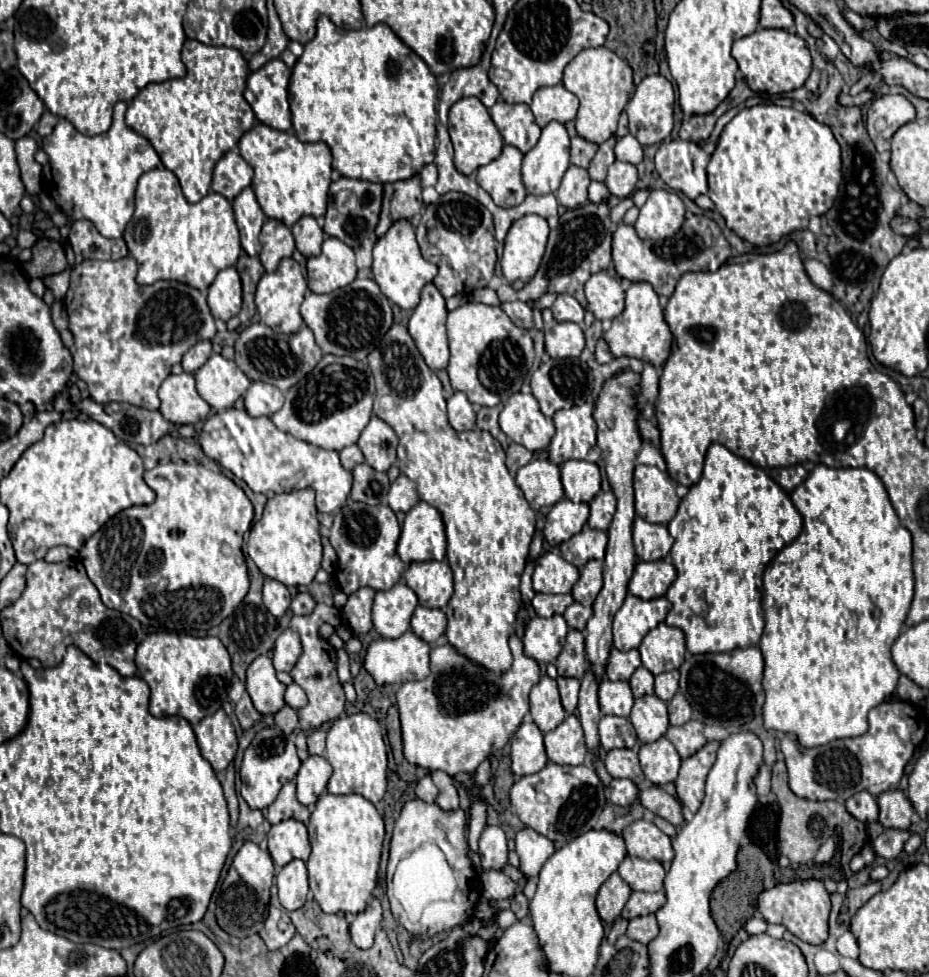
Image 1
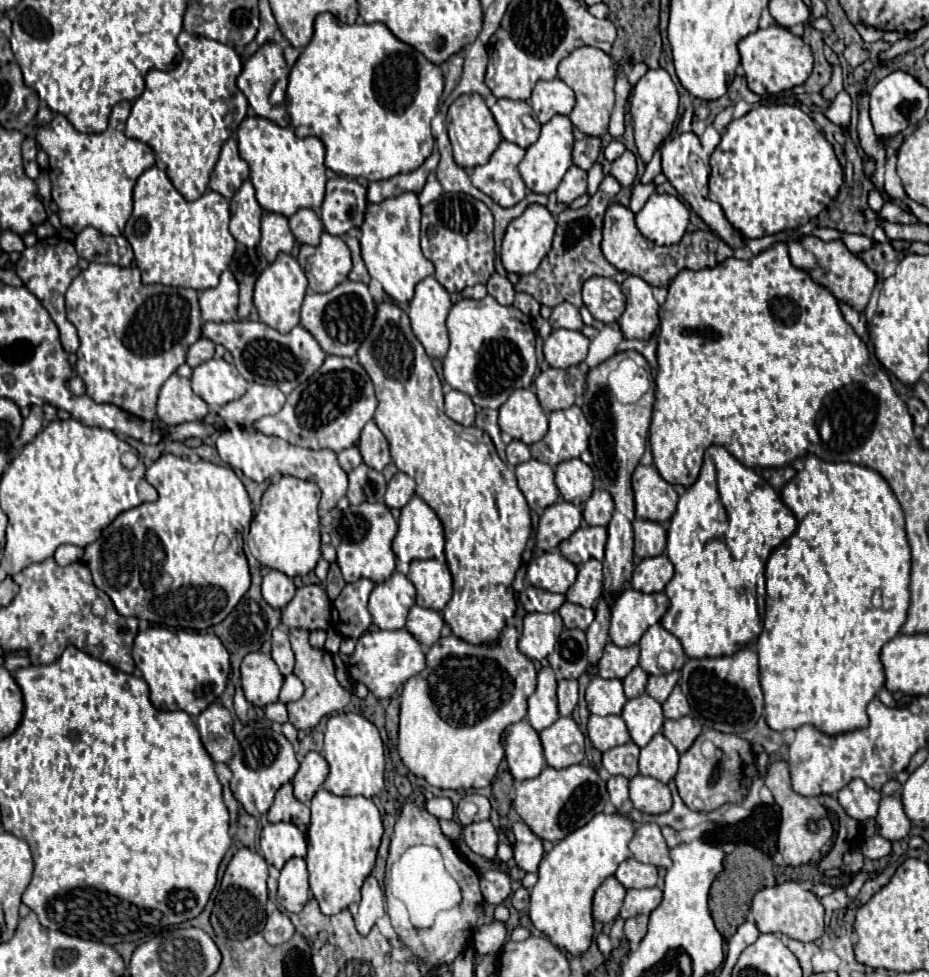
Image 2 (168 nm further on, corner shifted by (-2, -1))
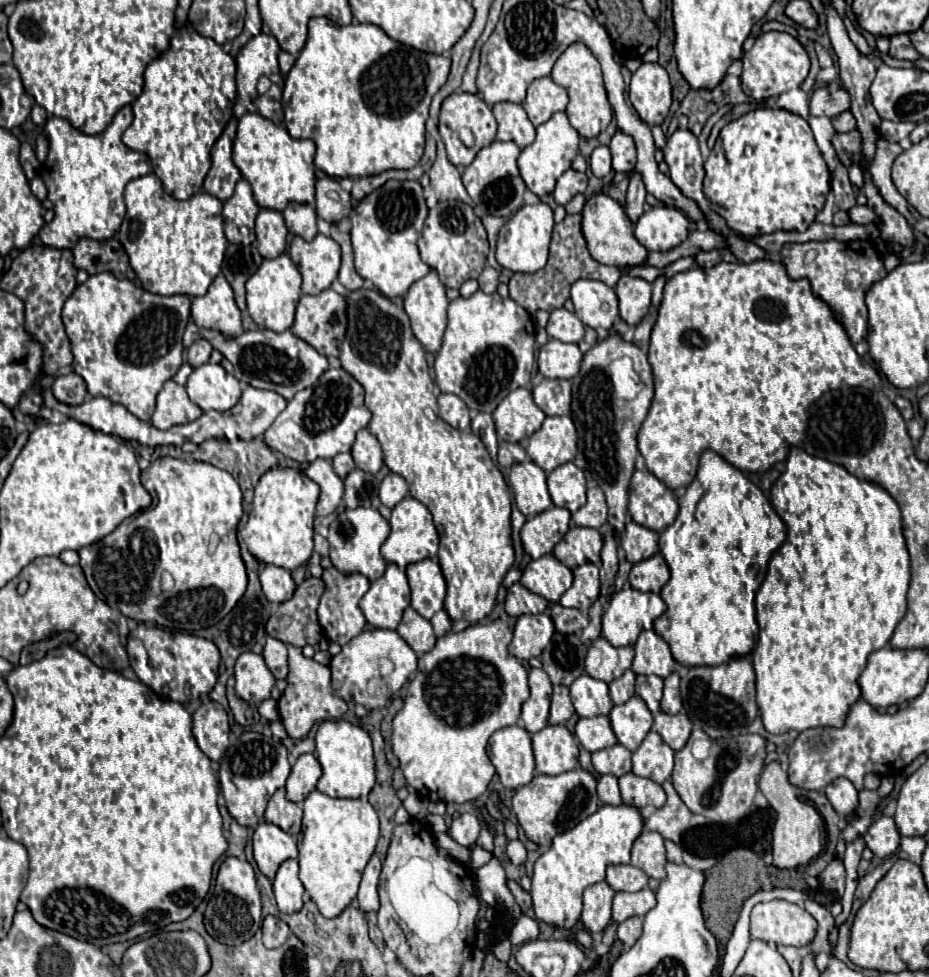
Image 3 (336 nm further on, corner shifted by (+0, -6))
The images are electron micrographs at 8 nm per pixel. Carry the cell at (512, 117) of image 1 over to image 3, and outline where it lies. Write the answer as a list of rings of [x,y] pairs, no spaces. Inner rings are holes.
[[[499,102],[493,106],[493,116],[499,124],[497,140],[511,140],[519,148],[525,148],[535,140],[535,126],[529,122],[527,112],[521,104]]]

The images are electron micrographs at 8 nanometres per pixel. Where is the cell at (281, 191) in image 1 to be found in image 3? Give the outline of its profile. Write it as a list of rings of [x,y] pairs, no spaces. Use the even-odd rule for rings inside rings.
[[[247,112],[237,126],[233,140],[233,162],[251,184],[255,202],[261,208],[283,210],[289,202],[313,204],[315,200],[315,144],[313,140],[295,140],[285,128],[275,126],[261,114]]]

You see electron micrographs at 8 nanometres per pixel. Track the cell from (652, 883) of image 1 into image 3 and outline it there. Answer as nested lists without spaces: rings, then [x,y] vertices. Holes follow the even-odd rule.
[[[631,864],[627,866],[607,866],[605,882],[613,890],[625,890],[625,892],[637,892],[647,886],[647,874]]]

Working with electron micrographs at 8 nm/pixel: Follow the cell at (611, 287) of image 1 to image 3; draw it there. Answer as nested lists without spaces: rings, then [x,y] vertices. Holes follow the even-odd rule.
[[[577,280],[571,286],[571,300],[575,316],[591,328],[611,330],[619,316],[615,290],[599,280]]]

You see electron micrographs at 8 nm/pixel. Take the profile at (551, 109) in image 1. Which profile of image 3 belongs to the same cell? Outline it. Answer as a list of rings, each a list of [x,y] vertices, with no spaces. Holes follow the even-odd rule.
[[[549,76],[533,80],[527,88],[523,108],[533,126],[539,126],[551,118],[553,112],[561,112],[567,106],[567,92],[555,84]]]

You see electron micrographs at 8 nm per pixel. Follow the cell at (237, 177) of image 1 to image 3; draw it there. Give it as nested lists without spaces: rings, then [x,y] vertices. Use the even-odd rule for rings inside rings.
[[[233,116],[219,136],[219,140],[211,148],[211,170],[205,176],[203,190],[209,192],[211,196],[219,198],[225,202],[231,198],[237,180],[241,178],[239,168],[231,160],[231,148],[233,148],[233,138],[235,138],[235,128],[237,128],[237,118]]]

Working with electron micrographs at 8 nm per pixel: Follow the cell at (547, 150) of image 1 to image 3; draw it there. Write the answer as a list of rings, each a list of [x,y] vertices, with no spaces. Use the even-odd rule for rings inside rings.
[[[555,112],[547,122],[537,126],[537,138],[533,144],[521,150],[519,156],[519,172],[531,192],[537,196],[551,194],[557,178],[571,168],[573,158],[579,154],[579,132],[569,124],[565,112]]]

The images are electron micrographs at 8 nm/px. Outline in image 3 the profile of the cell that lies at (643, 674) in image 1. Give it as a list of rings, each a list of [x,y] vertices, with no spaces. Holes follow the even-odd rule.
[[[627,670],[623,676],[615,678],[609,684],[609,696],[613,704],[625,704],[629,698],[635,696],[635,672]]]

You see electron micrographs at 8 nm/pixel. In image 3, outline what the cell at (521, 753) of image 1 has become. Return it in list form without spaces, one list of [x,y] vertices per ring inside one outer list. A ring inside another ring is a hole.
[[[521,726],[497,730],[489,738],[489,758],[505,788],[519,788],[533,780],[535,760],[531,736]]]

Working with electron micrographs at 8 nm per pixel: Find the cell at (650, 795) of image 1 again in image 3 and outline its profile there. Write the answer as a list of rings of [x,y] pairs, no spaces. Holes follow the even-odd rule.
[[[627,772],[619,778],[619,790],[621,790],[623,802],[635,808],[645,808],[647,804],[661,808],[665,804],[665,792],[661,784],[635,776],[633,772]]]

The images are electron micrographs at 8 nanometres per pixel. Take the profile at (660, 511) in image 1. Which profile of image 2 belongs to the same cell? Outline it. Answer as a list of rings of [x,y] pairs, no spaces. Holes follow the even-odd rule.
[[[639,465],[633,473],[635,491],[635,515],[641,519],[667,523],[677,507],[677,493],[659,471],[651,465]]]

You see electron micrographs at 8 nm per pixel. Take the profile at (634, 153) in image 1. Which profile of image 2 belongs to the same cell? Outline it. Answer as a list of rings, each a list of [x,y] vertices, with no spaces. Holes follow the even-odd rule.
[[[611,141],[611,143],[603,149],[603,153],[605,153],[605,157],[607,157],[609,161],[615,161],[617,157],[621,157],[621,155],[625,153],[625,145],[623,145],[621,141]]]

